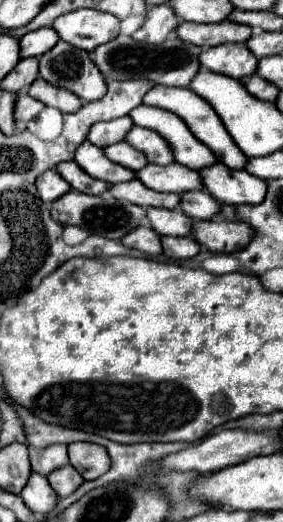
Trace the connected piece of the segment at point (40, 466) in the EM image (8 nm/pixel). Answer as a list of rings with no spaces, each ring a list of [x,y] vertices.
[[[63,444],[47,446],[41,450],[39,458],[31,460],[31,468],[43,476],[49,476],[49,472],[53,472],[55,468],[61,468],[65,464],[69,464],[69,458],[67,458],[67,446],[63,446]]]

